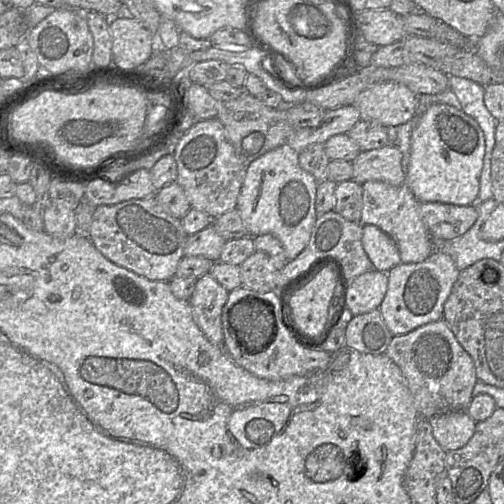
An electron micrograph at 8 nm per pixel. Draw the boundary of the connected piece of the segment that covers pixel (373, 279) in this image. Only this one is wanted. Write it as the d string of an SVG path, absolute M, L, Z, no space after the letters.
M367 271L349 281L347 306L356 316L379 309L388 286L387 272Z

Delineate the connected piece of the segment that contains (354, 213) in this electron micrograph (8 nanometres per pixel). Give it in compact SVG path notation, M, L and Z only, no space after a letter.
M354 180L338 183L334 211L349 221L360 223L362 208L362 184Z

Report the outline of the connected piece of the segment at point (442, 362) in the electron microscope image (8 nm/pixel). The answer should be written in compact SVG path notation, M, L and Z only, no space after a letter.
M443 318L404 335L393 336L384 354L401 370L419 417L432 418L452 411L466 411L478 382L475 366Z

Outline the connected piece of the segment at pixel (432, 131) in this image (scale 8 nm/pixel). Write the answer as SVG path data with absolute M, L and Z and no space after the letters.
M432 104L420 117L411 135L406 184L418 202L459 206L478 204L484 156L485 135L477 121L461 109Z

